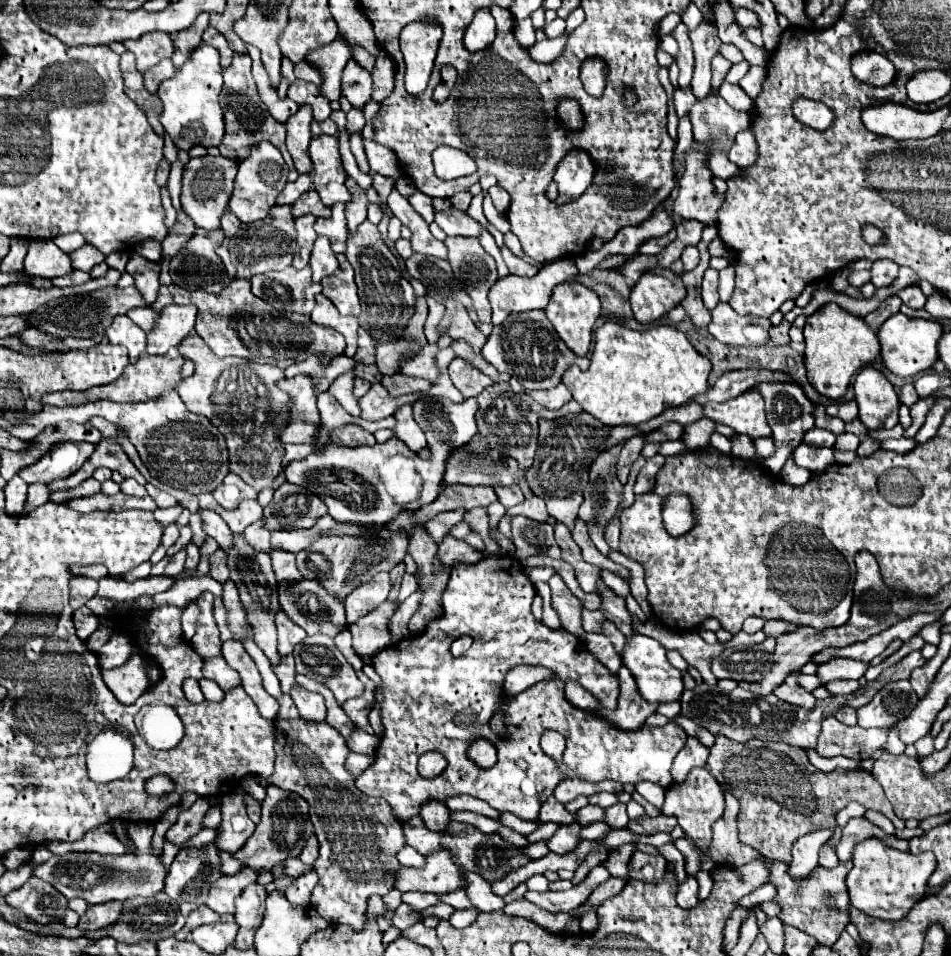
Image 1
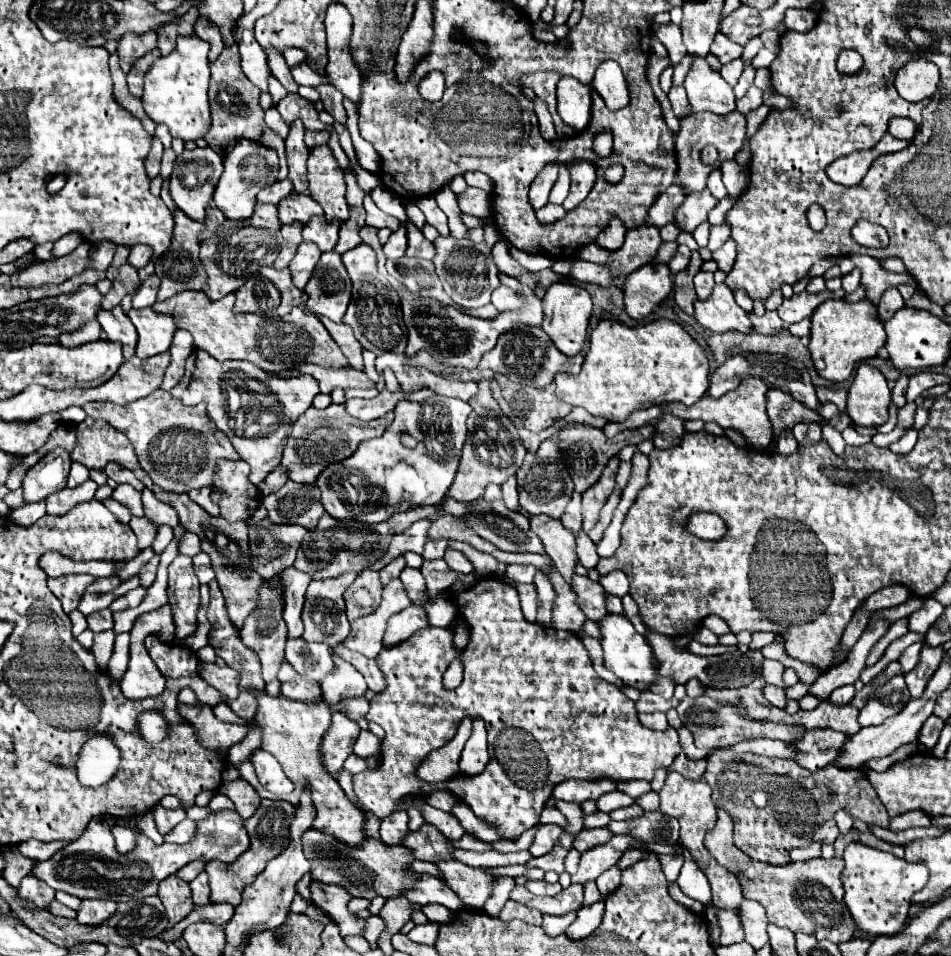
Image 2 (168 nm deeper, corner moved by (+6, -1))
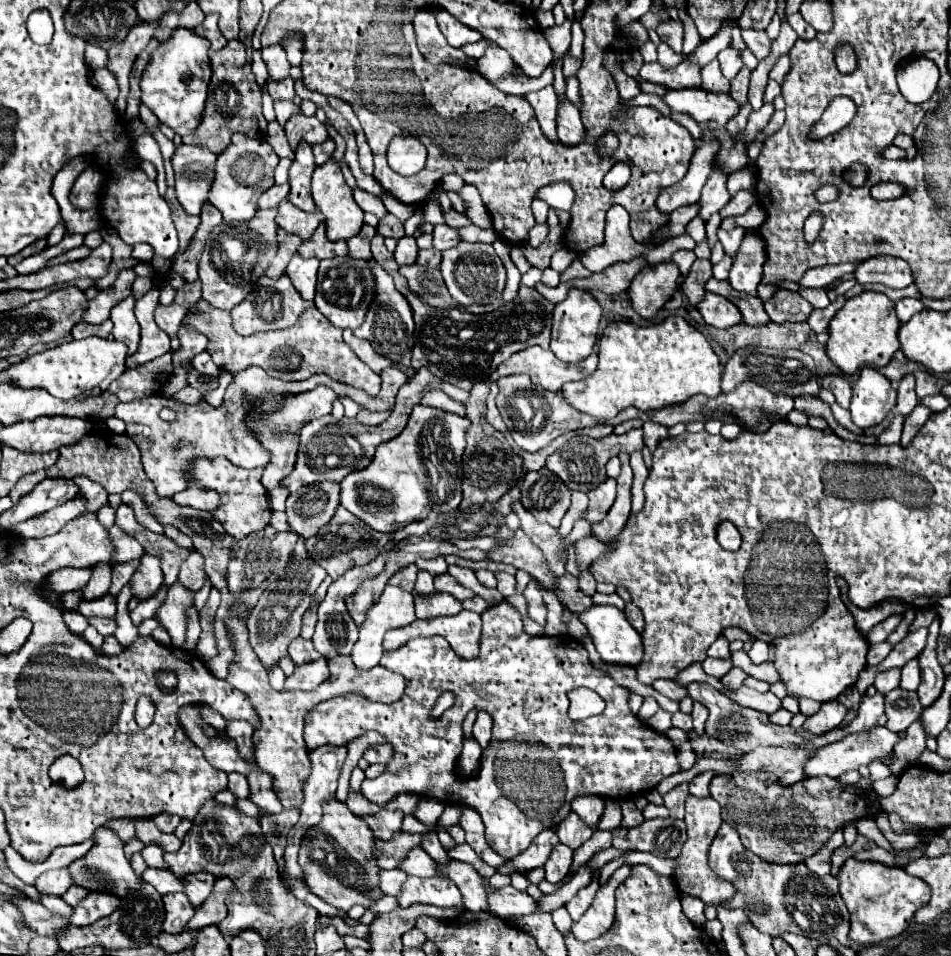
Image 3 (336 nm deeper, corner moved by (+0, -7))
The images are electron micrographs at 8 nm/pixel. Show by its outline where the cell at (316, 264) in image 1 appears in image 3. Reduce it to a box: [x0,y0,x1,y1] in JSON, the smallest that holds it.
[286,253,320,301]

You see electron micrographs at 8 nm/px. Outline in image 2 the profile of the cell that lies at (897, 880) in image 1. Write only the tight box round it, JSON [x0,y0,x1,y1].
[840,843,928,935]

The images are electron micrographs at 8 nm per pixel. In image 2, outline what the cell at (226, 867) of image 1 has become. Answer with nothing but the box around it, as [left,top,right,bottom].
[182,859,206,881]

